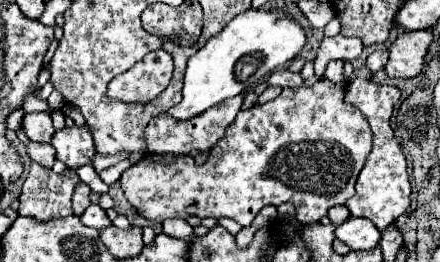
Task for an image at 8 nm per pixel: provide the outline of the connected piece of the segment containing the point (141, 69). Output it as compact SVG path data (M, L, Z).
M164 50L146 54L130 70L108 82L108 96L120 102L146 104L168 86L172 78L172 56Z

